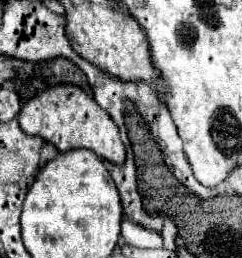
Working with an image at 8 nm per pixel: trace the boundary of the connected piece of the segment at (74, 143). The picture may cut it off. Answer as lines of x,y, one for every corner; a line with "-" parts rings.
61,85
49,87
37,97
29,99
19,115
19,125
27,135
39,135
43,141
55,145
61,153
71,149
89,149
105,161
115,165
123,165
125,161
125,147
119,139
119,127
113,119
95,103
87,89

